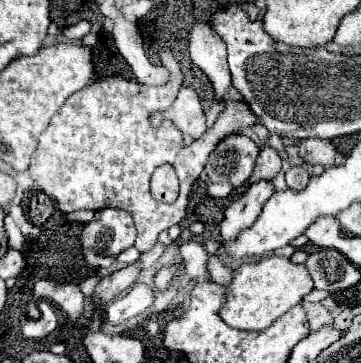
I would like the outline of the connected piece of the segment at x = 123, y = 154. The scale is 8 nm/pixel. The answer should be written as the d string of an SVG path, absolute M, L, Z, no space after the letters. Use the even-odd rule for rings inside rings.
M159 48L157 54L161 64L169 70L167 84L143 86L129 84L127 80L97 80L89 88L83 88L67 98L63 108L51 118L49 126L41 134L39 146L31 158L31 174L35 184L57 202L61 212L101 210L107 206L129 210L137 224L135 248L139 252L149 252L157 244L159 232L179 224L185 218L189 190L203 172L213 148L227 136L243 134L259 122L251 108L241 100L225 104L225 110L219 114L215 124L207 128L207 132L191 146L183 146L183 136L173 122L163 120L155 128L149 122L151 116L155 112L165 112L183 84L183 72L175 54L169 48ZM165 162L175 166L181 184L179 196L173 204L159 202L149 192L153 170Z

